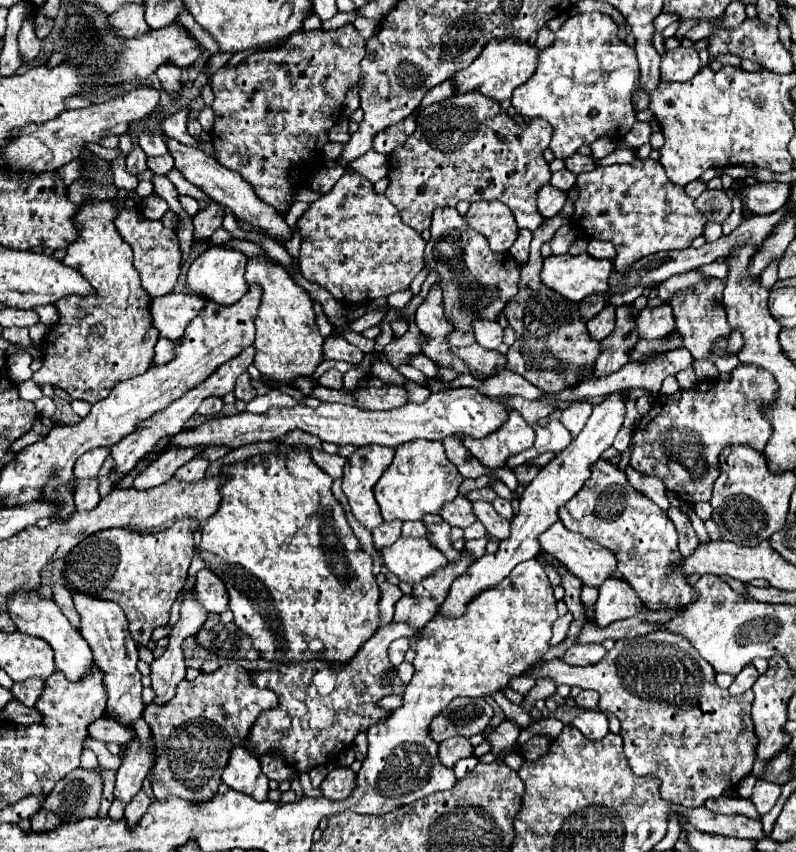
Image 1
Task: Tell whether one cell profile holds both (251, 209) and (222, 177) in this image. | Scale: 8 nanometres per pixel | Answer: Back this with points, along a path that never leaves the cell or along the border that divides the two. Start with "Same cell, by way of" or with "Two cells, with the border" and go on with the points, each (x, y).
Same cell, by way of (240, 195)

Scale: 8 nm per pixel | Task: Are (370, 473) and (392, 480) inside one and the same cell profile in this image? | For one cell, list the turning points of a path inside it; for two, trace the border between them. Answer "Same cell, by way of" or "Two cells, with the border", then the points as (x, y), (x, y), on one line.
Two cells, with the border (384, 522), (373, 489), (378, 480), (384, 475), (386, 468), (392, 463), (395, 449)

